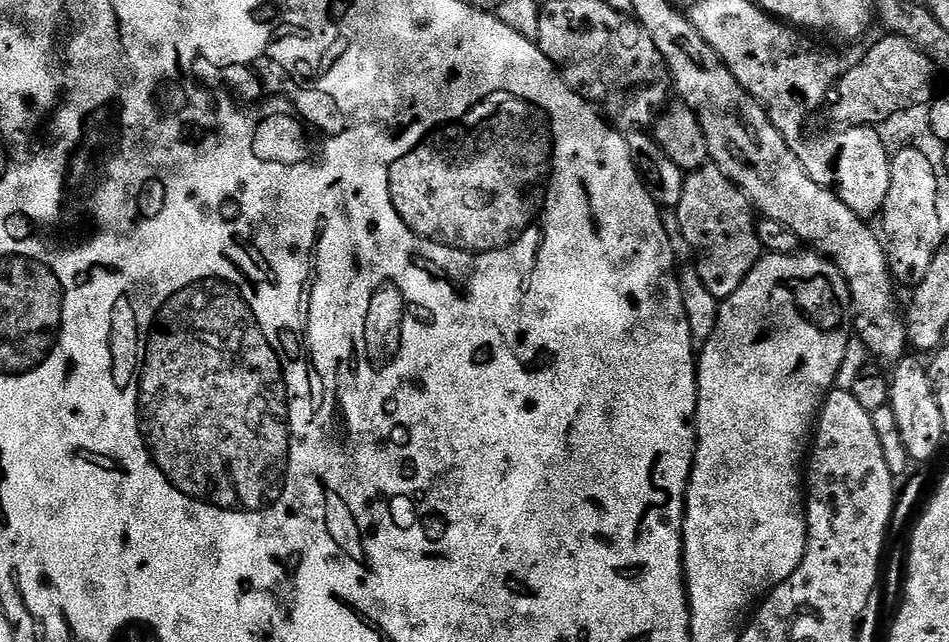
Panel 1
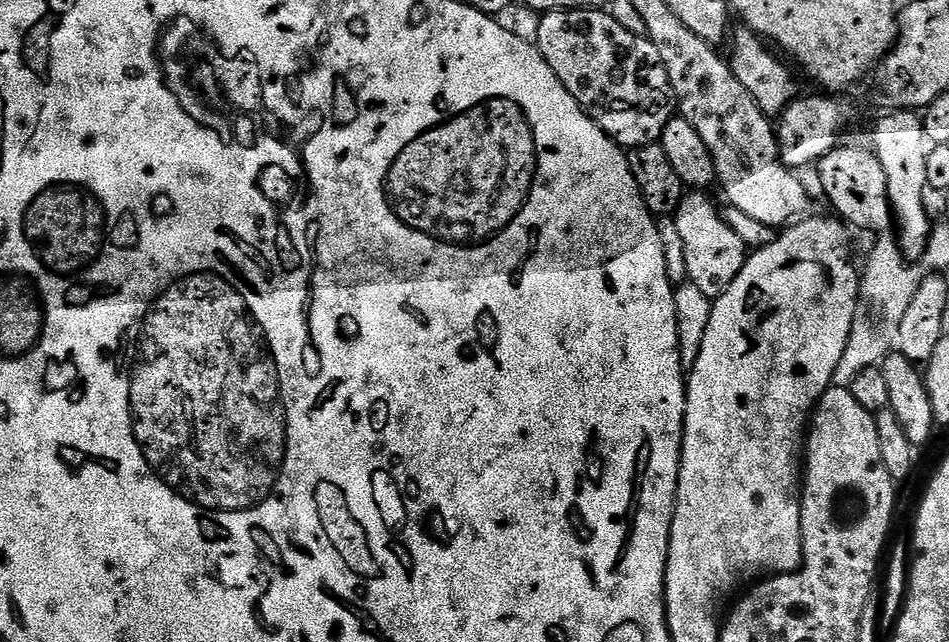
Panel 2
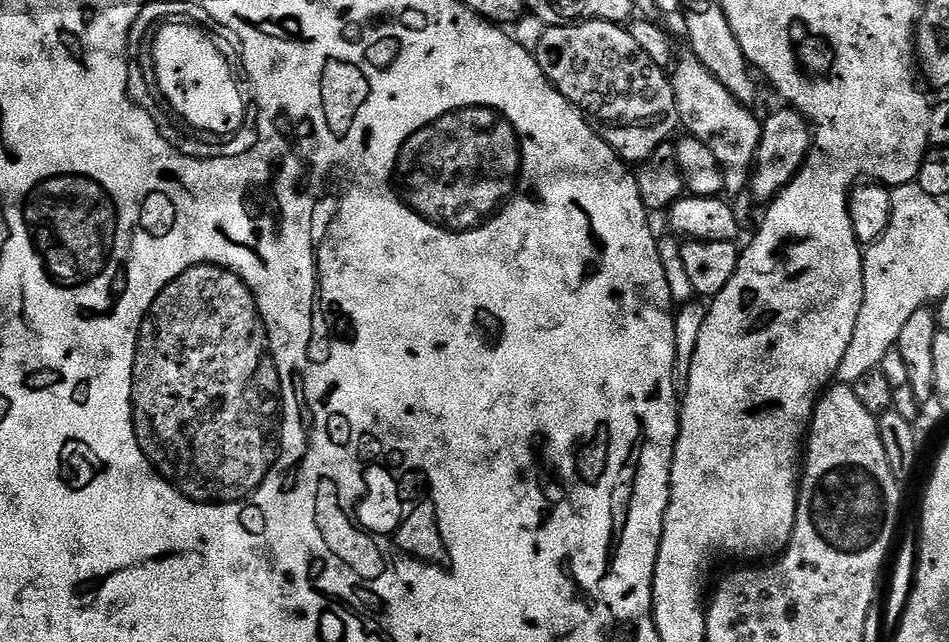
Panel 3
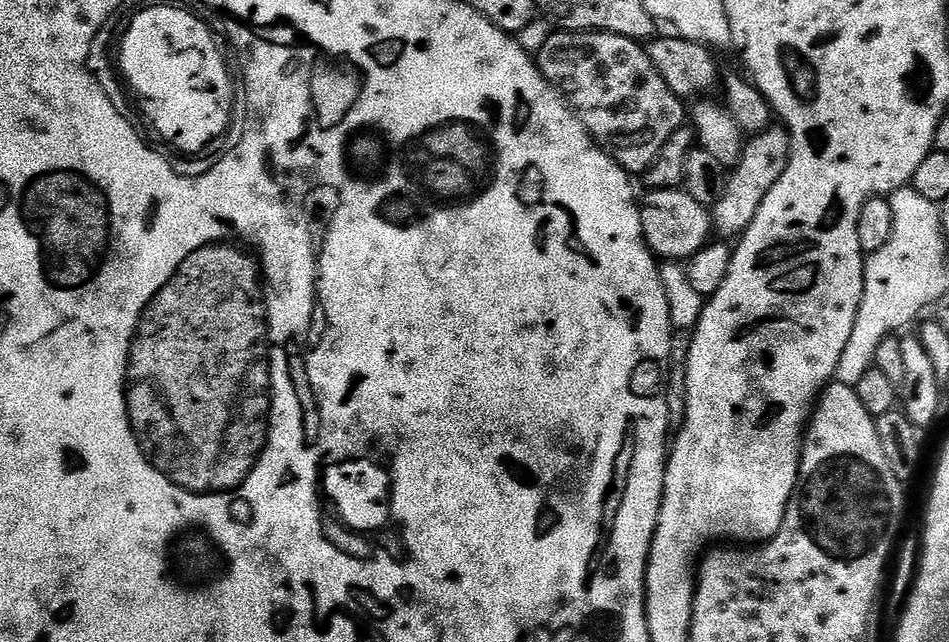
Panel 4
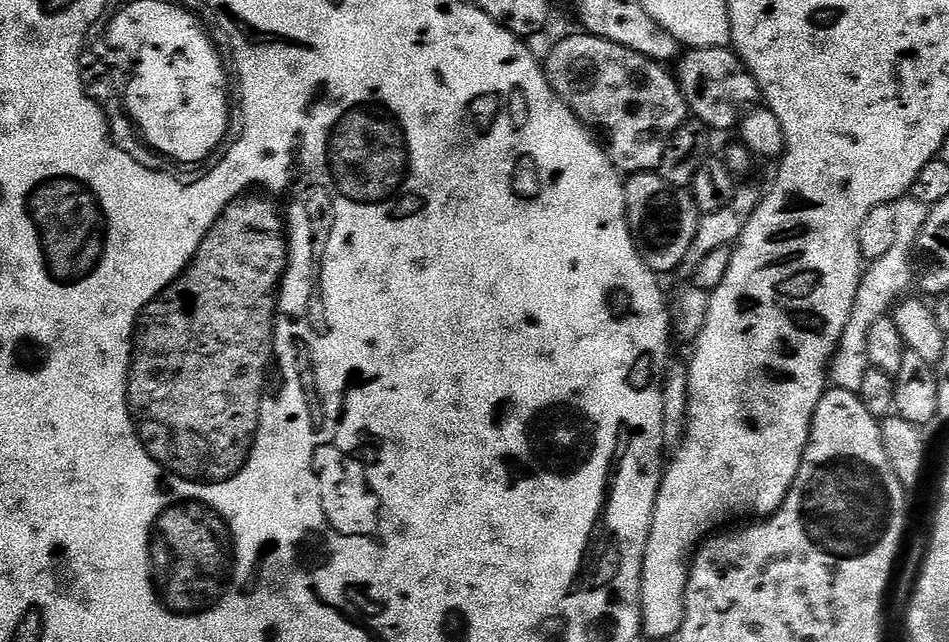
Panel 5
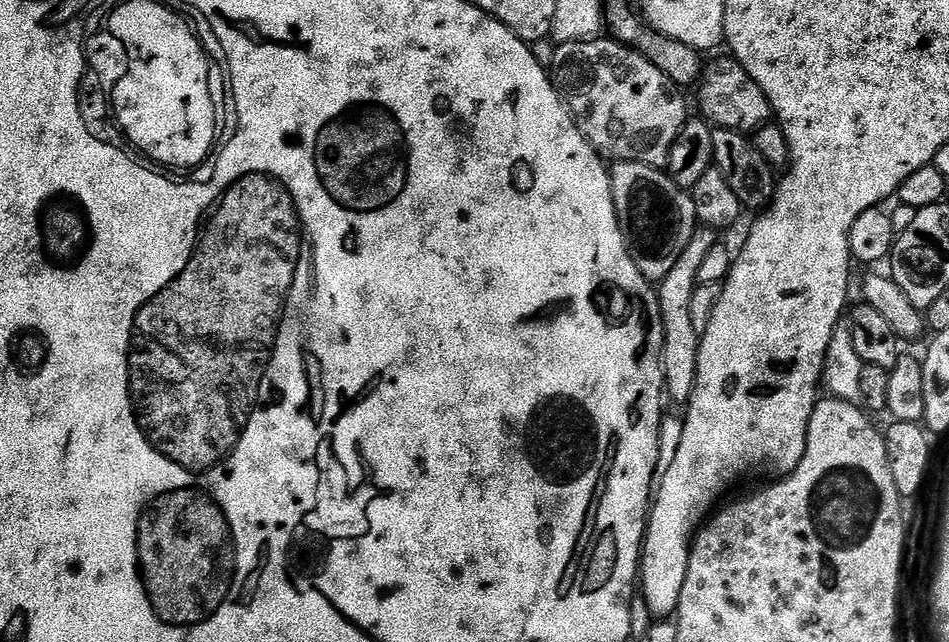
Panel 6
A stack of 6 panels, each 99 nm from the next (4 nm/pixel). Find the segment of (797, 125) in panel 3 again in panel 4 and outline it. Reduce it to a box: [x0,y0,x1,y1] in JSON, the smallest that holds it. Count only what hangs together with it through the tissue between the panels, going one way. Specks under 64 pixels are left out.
[711,126,792,237]

